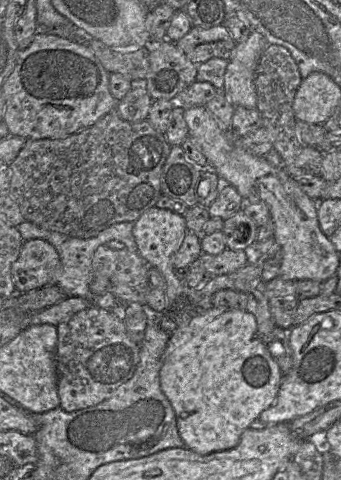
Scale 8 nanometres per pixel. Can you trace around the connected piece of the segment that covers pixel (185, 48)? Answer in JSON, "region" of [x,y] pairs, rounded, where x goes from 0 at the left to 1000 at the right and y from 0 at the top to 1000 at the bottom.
{"region":[[[657,50],[592,58],[563,54],[560,63],[528,83],[510,90],[575,138],[610,127],[619,121],[651,121],[672,125],[692,88]]]}

